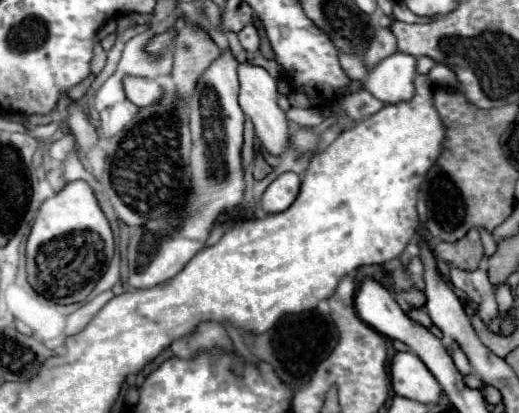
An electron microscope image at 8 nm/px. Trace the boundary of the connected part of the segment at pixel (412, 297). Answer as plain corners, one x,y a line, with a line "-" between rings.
408,289
408,291
396,291
394,293
394,299
396,303
402,307
402,311
410,311
410,309
418,309
418,307
424,307
426,303
426,295
424,291
418,291
418,289

